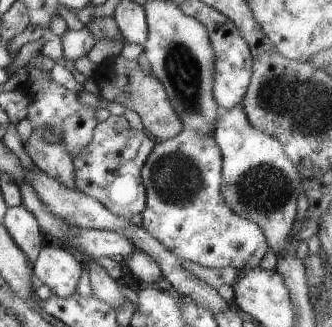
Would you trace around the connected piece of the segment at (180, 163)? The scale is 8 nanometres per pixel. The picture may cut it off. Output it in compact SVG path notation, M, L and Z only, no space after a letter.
M187 129L169 140L157 142L141 169L146 190L146 207L141 213L141 227L173 254L199 266L254 269L259 267L259 262L270 246L263 231L254 222L241 218L224 201L221 192L222 164L222 152L212 136L204 137Z

